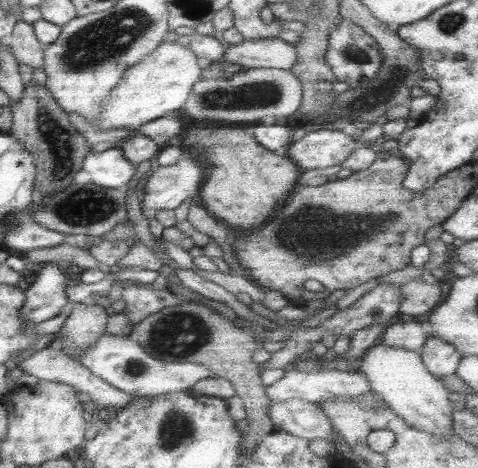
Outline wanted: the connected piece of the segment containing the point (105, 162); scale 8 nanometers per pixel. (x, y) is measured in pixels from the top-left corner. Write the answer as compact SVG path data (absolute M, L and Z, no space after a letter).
M119 145L103 152L91 152L76 173L76 185L94 184L104 188L123 189L134 178L137 166L124 157Z

